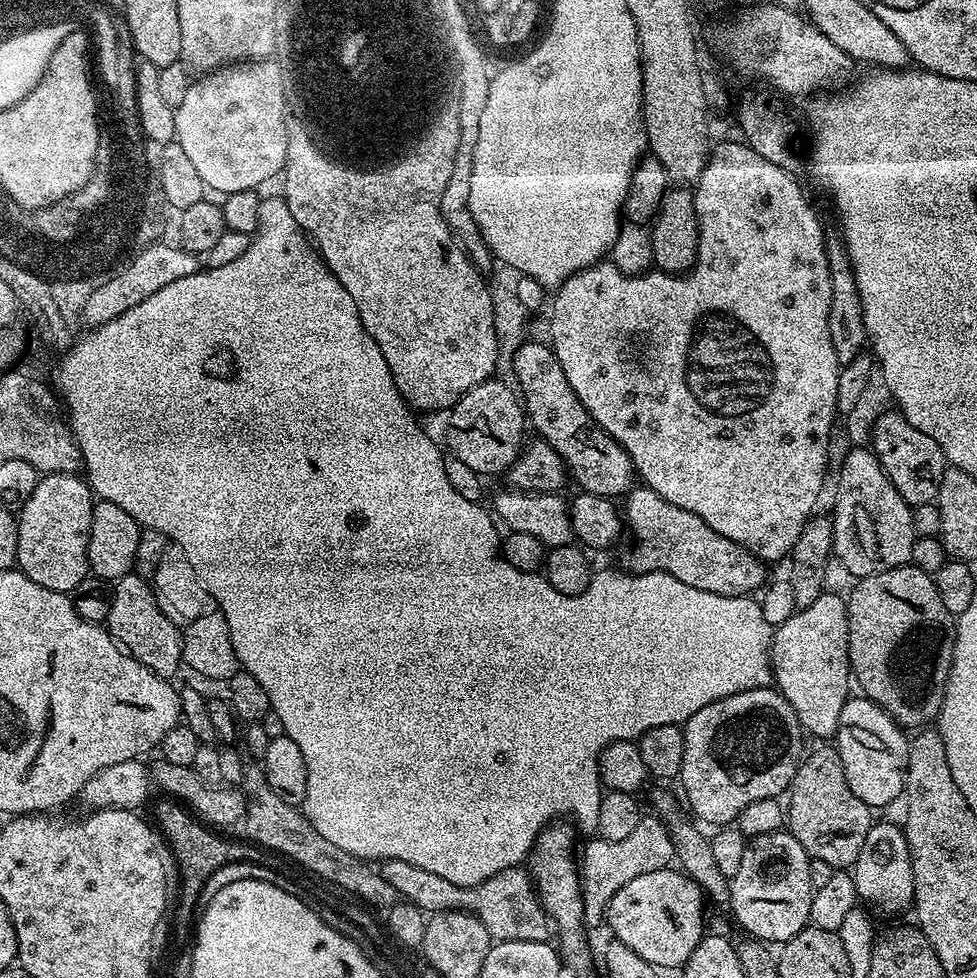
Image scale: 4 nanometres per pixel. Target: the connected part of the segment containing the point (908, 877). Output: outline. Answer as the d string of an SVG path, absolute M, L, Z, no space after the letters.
M877 821L867 832L862 851L852 867L857 899L880 914L900 912L913 903L913 870L903 829L896 823Z

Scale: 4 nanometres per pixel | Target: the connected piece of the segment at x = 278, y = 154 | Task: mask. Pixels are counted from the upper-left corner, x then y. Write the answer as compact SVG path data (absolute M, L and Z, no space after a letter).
M275 59L246 60L203 73L189 83L182 106L176 108L175 143L186 150L190 162L198 169L205 189L219 194L238 190L256 190L271 176L279 177L286 162L290 133L286 130L284 75Z

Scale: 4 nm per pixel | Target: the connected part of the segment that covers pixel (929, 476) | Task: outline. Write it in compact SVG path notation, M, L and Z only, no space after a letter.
M889 410L884 412L874 425L870 447L882 470L907 504L915 506L935 501L942 486L946 461L938 442L934 442L930 434L922 434L922 430L912 426L899 410Z

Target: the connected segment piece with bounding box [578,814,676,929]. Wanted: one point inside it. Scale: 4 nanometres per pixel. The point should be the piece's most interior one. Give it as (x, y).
(605, 866)

